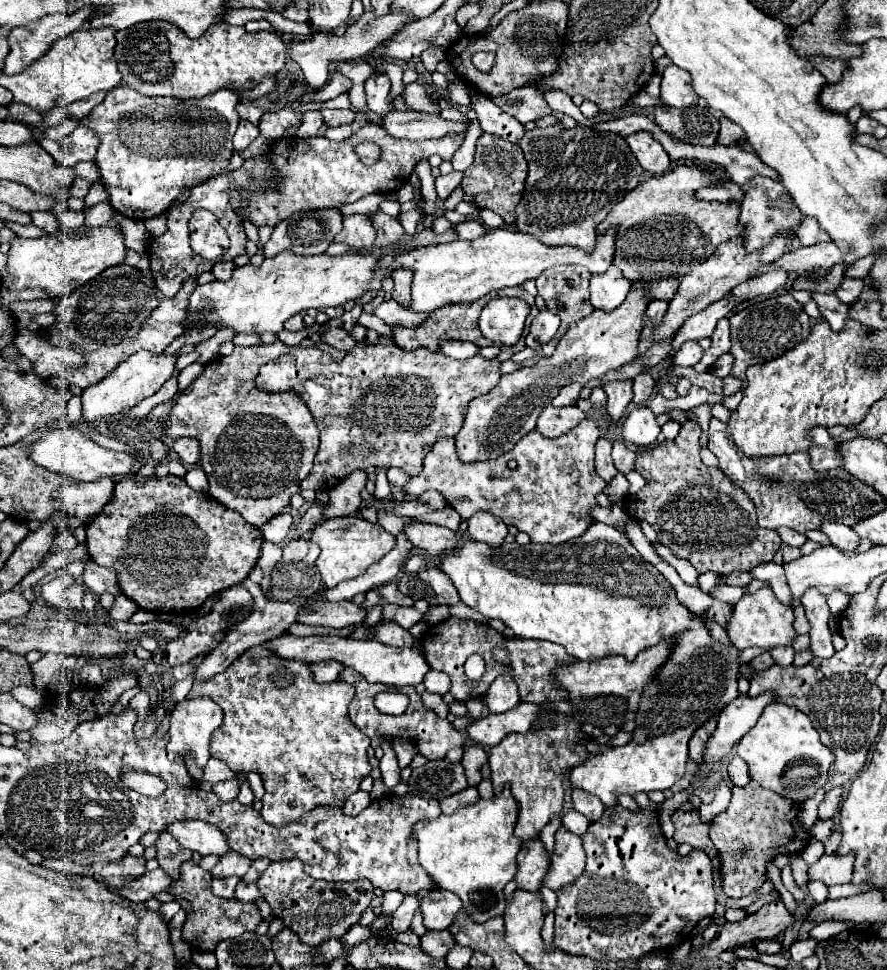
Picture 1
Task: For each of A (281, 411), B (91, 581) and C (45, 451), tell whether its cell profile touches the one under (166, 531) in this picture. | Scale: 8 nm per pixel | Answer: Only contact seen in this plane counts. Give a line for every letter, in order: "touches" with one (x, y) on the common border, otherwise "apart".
A: touches (234, 511)
B: touches (108, 567)
C: touches (125, 476)

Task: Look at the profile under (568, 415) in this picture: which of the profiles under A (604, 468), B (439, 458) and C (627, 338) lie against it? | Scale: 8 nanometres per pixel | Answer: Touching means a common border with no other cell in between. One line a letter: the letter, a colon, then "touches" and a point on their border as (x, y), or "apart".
A: apart
B: touches (561, 435)
C: touches (540, 414)

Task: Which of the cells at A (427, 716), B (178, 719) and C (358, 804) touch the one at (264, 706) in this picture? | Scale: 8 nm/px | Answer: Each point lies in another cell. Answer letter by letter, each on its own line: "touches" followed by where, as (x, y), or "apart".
A: touches (348, 706)
B: touches (222, 717)
C: touches (350, 795)

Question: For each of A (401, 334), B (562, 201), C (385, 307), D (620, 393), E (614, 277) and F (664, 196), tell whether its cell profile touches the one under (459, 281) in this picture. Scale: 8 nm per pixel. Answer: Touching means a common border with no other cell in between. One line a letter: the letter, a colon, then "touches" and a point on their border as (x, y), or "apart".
A: touches (460, 302)
B: touches (557, 245)
C: touches (417, 311)
D: apart
E: touches (603, 271)
F: touches (613, 241)

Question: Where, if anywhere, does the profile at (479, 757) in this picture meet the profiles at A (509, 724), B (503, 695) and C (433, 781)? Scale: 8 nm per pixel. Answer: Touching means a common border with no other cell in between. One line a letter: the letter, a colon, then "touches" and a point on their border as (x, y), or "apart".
A: touches (477, 744)
B: apart
C: touches (465, 773)

